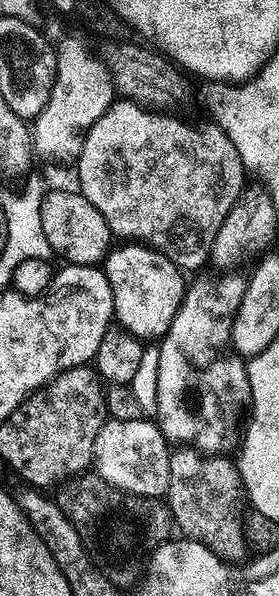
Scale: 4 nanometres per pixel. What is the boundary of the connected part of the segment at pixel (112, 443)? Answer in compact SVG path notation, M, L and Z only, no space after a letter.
M111 415L105 425L101 425L101 433L97 433L93 459L102 471L113 477L113 481L140 489L159 487L162 483L164 486L173 470L171 450L165 445L157 425L151 419Z

